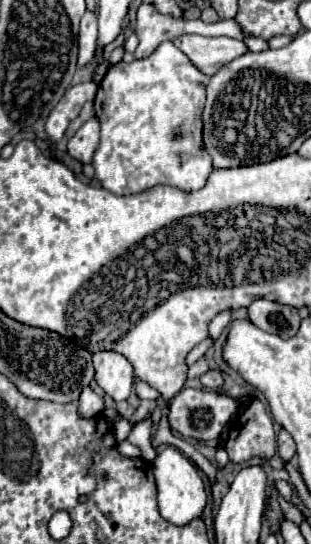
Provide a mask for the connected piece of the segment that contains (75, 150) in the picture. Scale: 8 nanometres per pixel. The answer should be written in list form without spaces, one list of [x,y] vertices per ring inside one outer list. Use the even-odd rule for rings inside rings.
[[[92,118],[74,134],[74,138],[68,140],[68,154],[80,160],[82,164],[90,164],[98,148],[98,142],[100,142],[100,124],[98,118]]]

